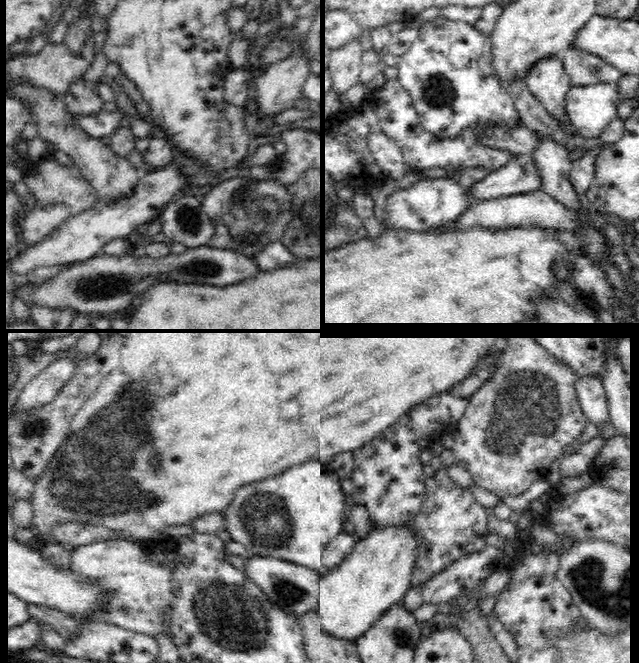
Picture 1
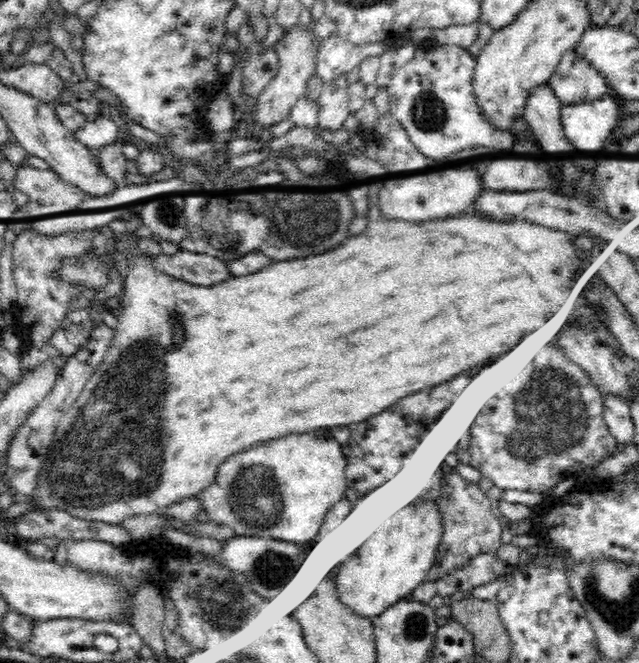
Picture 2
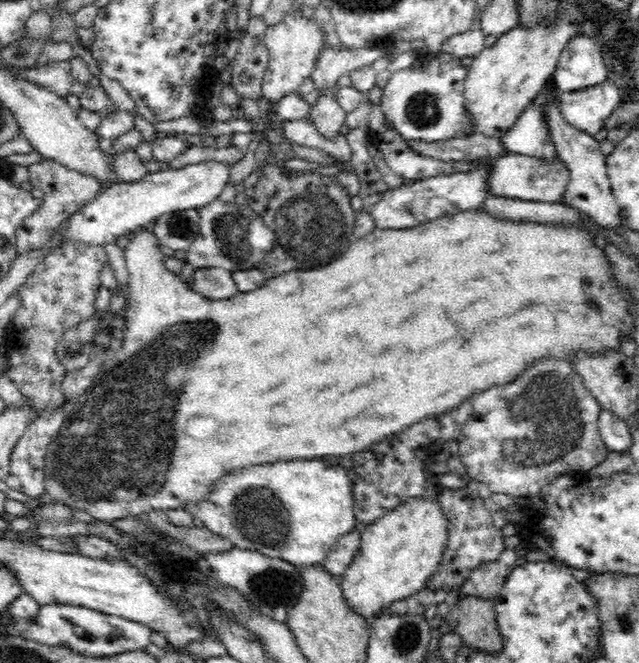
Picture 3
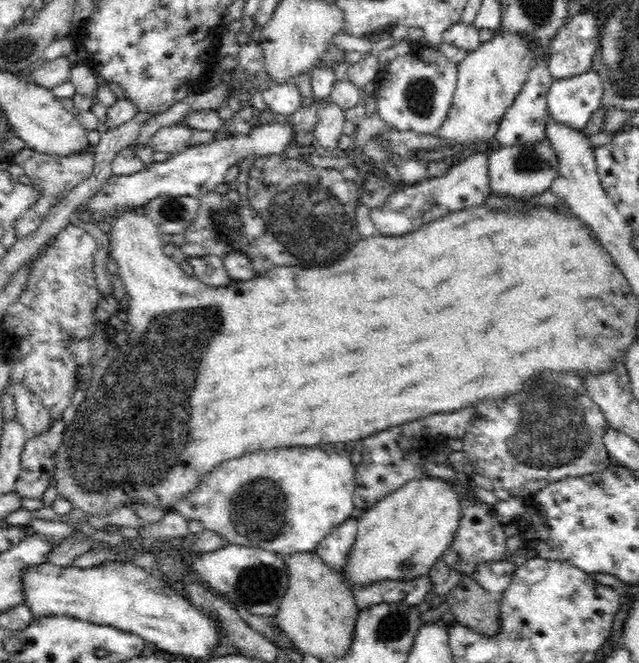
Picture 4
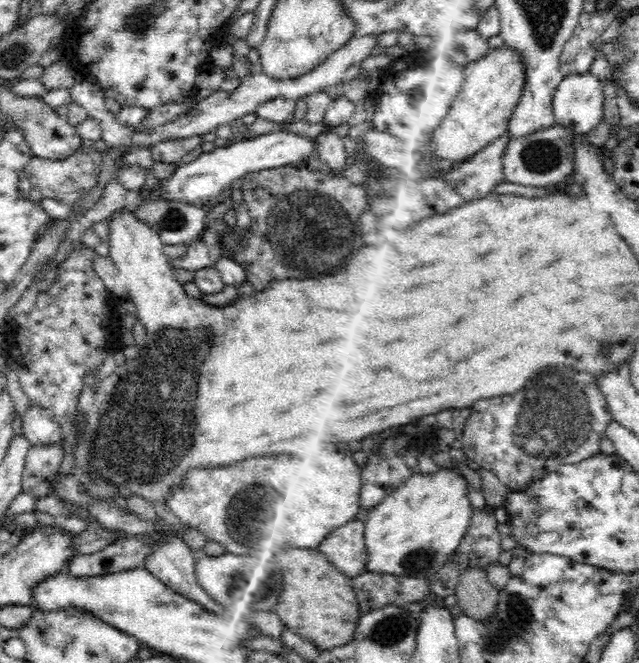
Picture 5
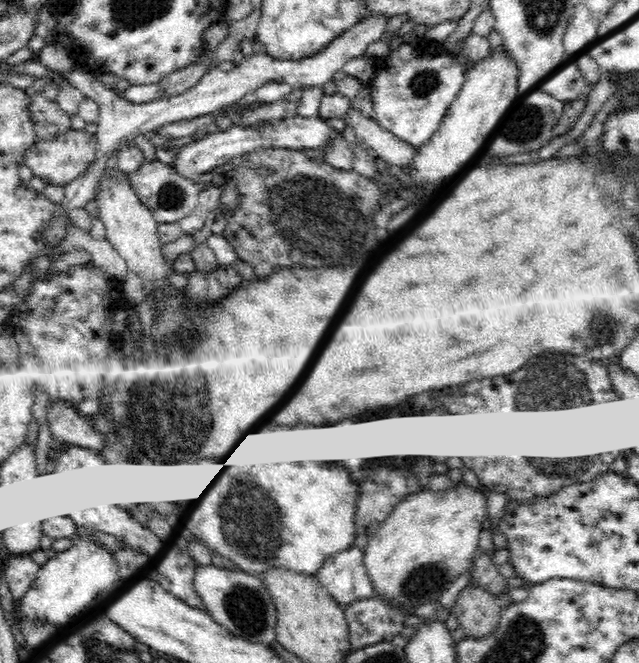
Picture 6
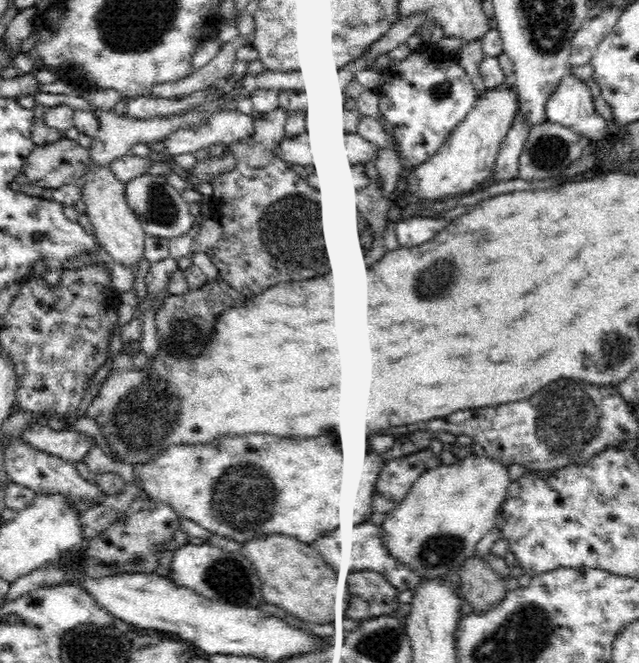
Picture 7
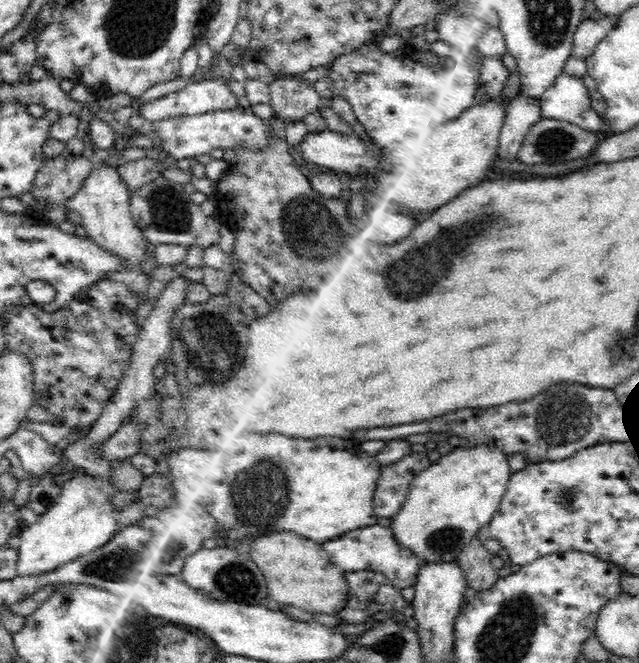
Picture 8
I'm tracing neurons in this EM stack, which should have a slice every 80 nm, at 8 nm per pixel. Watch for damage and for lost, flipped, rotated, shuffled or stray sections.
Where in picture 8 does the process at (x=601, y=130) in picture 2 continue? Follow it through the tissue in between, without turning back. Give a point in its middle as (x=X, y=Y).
(x=569, y=100)

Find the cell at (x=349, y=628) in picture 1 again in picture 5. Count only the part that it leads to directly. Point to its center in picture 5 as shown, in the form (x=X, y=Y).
(x=411, y=535)

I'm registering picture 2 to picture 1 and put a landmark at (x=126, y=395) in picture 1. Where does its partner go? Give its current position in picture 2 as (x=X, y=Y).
(x=114, y=385)

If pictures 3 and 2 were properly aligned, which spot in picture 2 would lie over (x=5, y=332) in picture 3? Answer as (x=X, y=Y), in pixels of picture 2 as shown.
(x=8, y=316)

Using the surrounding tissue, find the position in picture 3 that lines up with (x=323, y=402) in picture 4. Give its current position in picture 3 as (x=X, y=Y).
(x=318, y=411)

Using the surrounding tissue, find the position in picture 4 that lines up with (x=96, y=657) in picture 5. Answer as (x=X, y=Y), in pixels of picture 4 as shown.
(x=96, y=654)

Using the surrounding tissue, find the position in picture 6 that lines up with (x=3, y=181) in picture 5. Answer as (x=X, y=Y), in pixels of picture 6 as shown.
(x=0, y=166)

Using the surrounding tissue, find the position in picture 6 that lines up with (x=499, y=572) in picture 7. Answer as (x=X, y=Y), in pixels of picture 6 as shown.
(x=492, y=590)

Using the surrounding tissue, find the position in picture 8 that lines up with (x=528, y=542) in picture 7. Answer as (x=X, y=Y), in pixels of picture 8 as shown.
(x=520, y=531)

